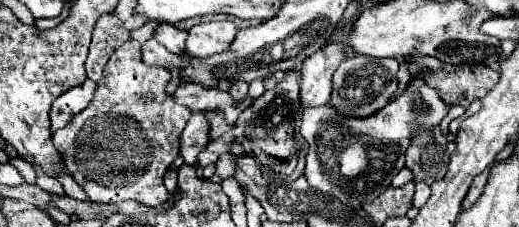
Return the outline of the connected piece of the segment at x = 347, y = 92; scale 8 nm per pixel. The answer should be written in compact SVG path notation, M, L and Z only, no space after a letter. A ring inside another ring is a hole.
M353 56L347 58L333 76L333 94L331 104L347 116L371 116L389 104L389 98L397 90L397 70L399 62L395 58L371 58L371 56Z

